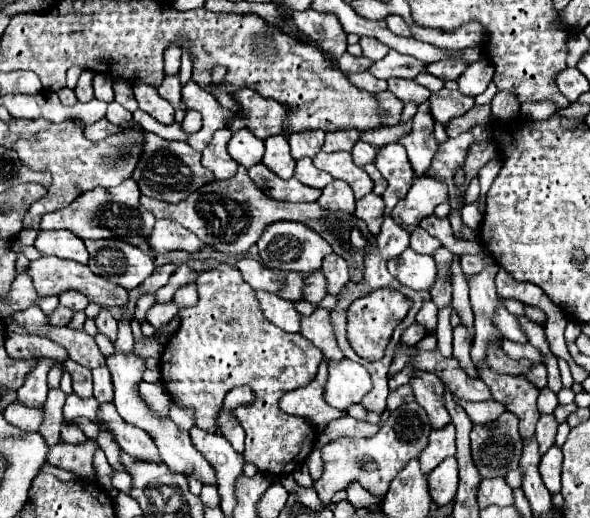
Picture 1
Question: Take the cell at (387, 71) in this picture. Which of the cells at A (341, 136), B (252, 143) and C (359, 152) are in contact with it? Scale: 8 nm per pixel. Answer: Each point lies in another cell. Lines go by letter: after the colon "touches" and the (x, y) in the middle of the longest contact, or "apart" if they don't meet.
A: apart
B: apart
C: apart

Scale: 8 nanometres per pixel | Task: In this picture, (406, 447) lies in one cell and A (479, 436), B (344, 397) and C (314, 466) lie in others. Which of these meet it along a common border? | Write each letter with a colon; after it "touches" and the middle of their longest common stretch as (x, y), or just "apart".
A: apart
B: apart
C: touches (322, 464)

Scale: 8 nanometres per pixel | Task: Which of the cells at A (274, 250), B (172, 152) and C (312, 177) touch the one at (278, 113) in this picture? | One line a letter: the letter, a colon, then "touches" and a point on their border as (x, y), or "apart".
A: apart
B: apart
C: apart

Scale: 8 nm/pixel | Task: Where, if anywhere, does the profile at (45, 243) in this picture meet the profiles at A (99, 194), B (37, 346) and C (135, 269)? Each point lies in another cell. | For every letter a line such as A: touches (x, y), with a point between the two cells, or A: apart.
A: touches (66, 230)
B: apart
C: touches (87, 252)

